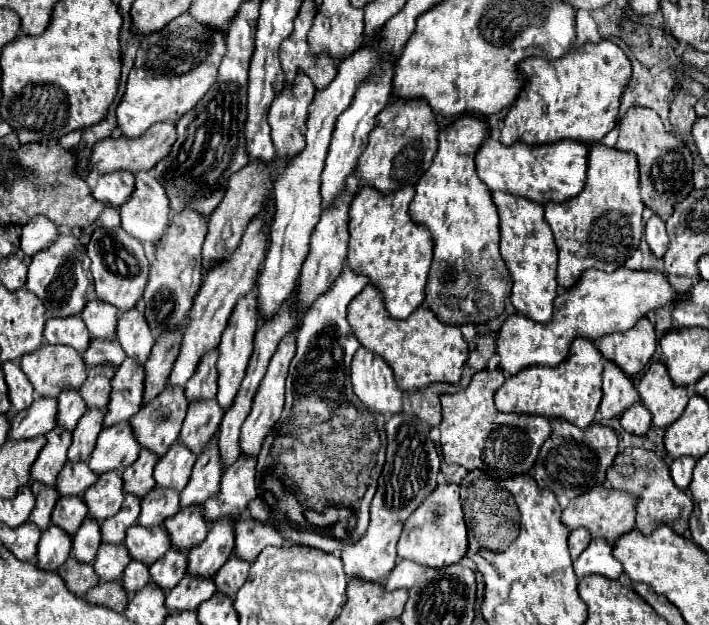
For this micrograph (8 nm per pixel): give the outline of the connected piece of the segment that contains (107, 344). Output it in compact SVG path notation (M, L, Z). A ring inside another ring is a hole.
M92 338L88 350L84 352L84 362L86 366L100 366L100 364L112 364L114 368L118 368L122 364L124 350L120 348L118 340L100 340L100 338Z

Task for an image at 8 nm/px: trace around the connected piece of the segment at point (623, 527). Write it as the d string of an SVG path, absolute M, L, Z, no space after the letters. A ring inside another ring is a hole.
M596 486L596 488L590 488L588 492L576 496L576 500L570 500L568 508L562 512L562 522L572 530L570 538L568 538L572 560L576 560L586 550L592 536L604 538L610 544L614 544L622 534L626 534L634 528L634 518L636 518L636 496L632 496L628 492L614 490L614 488Z

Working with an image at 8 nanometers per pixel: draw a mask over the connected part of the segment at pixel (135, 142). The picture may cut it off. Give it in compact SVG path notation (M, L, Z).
M170 120L152 124L152 128L148 128L148 132L144 132L144 136L140 136L140 138L126 138L126 136L104 138L104 140L96 142L96 146L94 146L90 168L96 168L100 174L114 172L114 170L128 170L128 172L136 174L140 170L150 170L156 166L158 160L168 156L174 142L176 142L176 124Z

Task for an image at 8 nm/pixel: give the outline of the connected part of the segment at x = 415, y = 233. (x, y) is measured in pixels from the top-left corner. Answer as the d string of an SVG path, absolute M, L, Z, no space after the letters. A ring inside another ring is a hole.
M364 184L358 194L352 200L350 206L350 242L348 242L348 258L346 264L364 276L370 278L370 282L384 294L386 310L392 318L406 318L412 314L422 302L424 302L424 286L432 262L432 236L428 228L414 222L408 214L408 204L414 196L414 188L400 188L390 194L382 194L372 184Z

